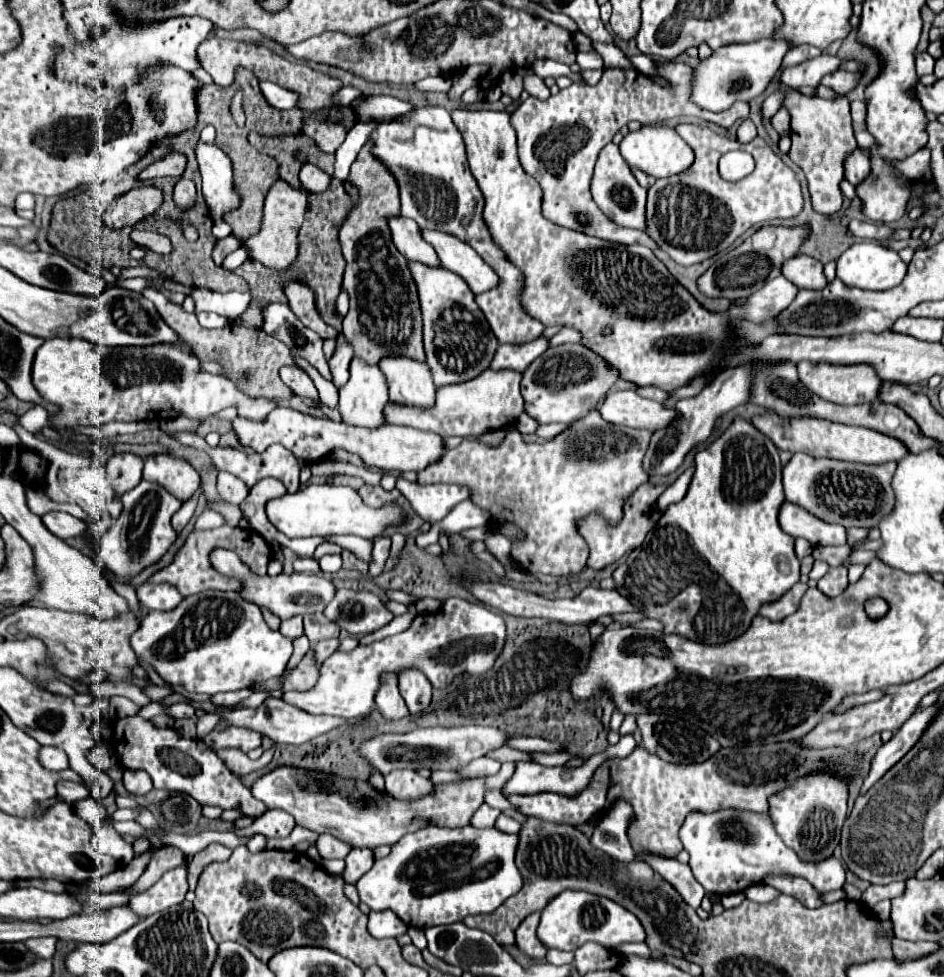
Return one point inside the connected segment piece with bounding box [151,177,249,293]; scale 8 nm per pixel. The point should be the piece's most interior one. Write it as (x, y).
(194, 259)

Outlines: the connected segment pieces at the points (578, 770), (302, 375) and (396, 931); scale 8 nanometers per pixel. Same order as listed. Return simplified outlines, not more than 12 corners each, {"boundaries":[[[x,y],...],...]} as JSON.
{"boundaries":[[[517,763],[503,793],[579,795],[593,763]],[[295,365],[281,369],[295,395],[317,397],[311,377]],[[389,911],[369,913],[375,939],[399,937],[407,925]]]}

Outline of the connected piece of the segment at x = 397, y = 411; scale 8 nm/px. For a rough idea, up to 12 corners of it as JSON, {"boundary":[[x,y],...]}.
{"boundary":[[483,371],[433,407],[385,405],[391,425],[481,435],[523,413],[521,373]]}

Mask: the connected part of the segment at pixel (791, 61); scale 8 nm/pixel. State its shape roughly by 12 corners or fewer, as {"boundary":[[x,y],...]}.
{"boundary":[[801,45],[791,49],[781,67],[791,67],[821,55],[821,49]]}

